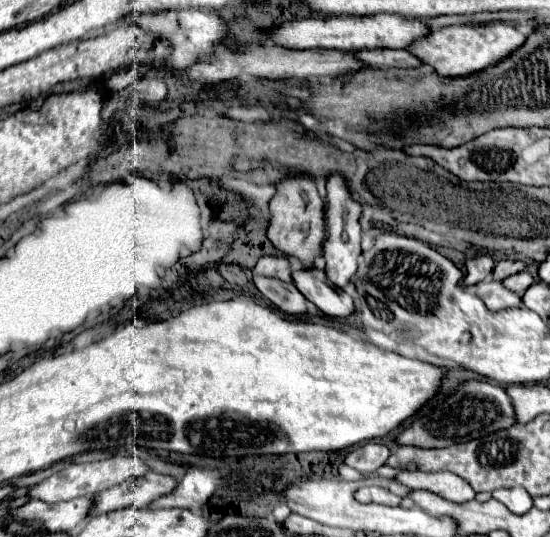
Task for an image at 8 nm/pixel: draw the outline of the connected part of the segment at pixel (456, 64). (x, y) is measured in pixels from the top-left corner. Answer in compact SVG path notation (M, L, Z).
M505 22L461 24L461 26L445 26L431 30L427 36L417 38L413 44L409 44L405 50L417 56L423 64L433 66L439 76L457 78L457 76L469 76L481 72L489 66L503 62L507 56L519 50L525 44L525 40L527 36L523 32L515 30L511 24Z

